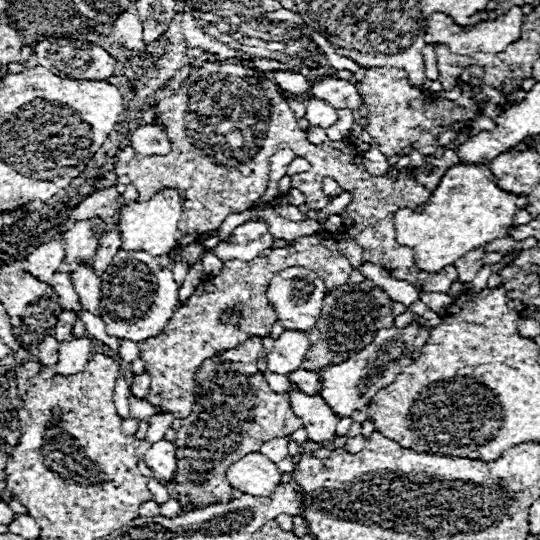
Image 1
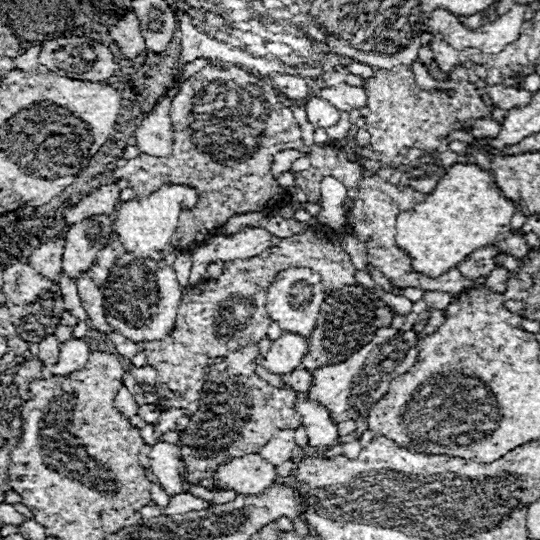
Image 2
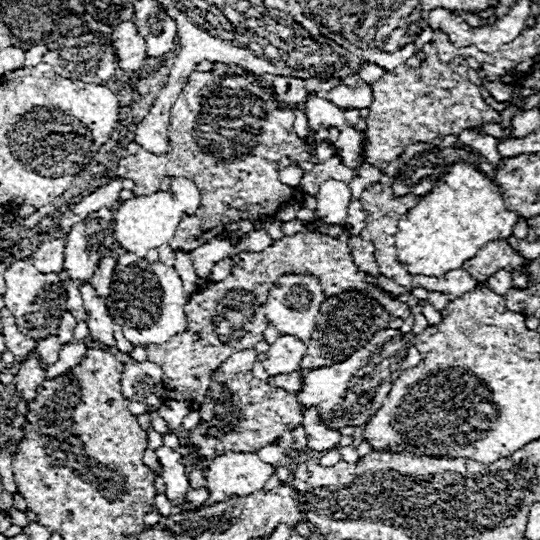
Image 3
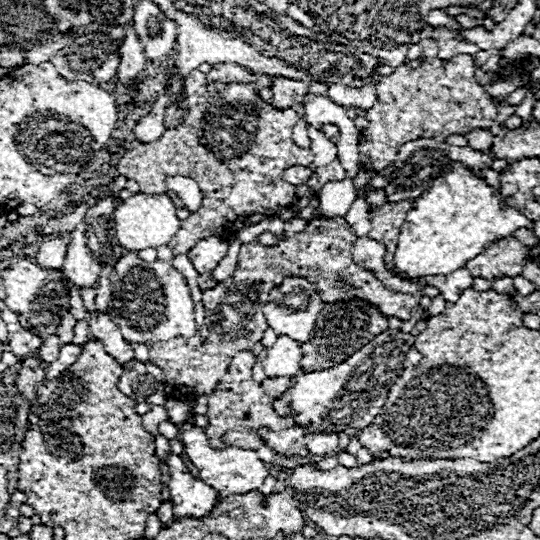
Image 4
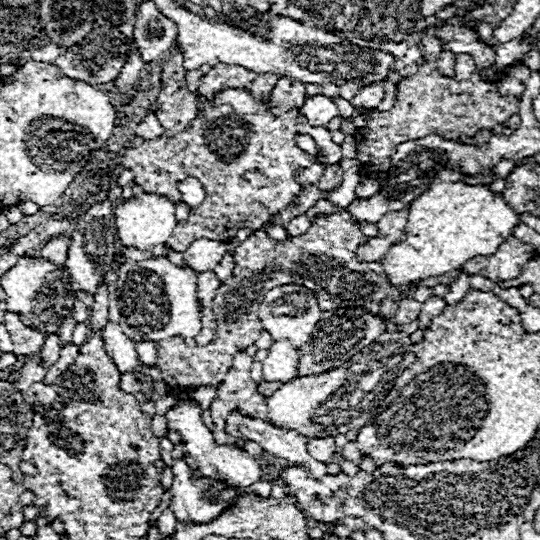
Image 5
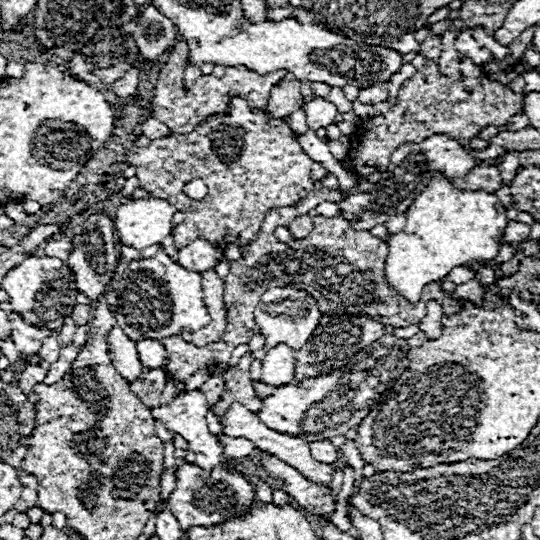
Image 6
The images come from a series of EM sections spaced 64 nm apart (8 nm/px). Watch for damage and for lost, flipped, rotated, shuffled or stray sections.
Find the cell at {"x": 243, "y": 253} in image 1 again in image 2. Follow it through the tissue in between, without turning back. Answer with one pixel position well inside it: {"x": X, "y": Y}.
{"x": 248, "y": 243}

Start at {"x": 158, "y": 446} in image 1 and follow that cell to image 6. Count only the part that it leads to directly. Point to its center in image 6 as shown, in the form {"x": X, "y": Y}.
{"x": 201, "y": 499}

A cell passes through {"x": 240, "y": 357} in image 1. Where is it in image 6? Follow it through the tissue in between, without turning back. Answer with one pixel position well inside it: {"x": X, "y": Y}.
{"x": 239, "y": 387}

